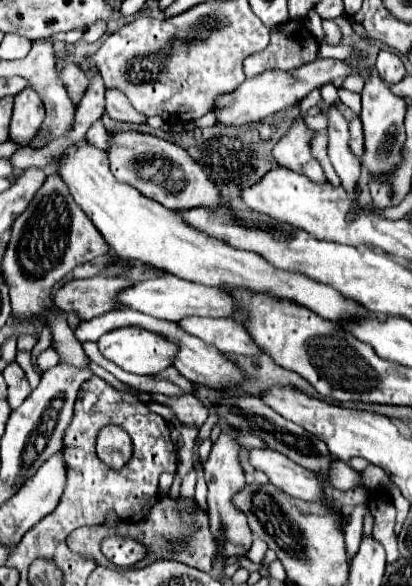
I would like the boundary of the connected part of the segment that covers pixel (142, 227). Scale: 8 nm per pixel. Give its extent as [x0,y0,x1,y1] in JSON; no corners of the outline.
[54,139,360,321]

